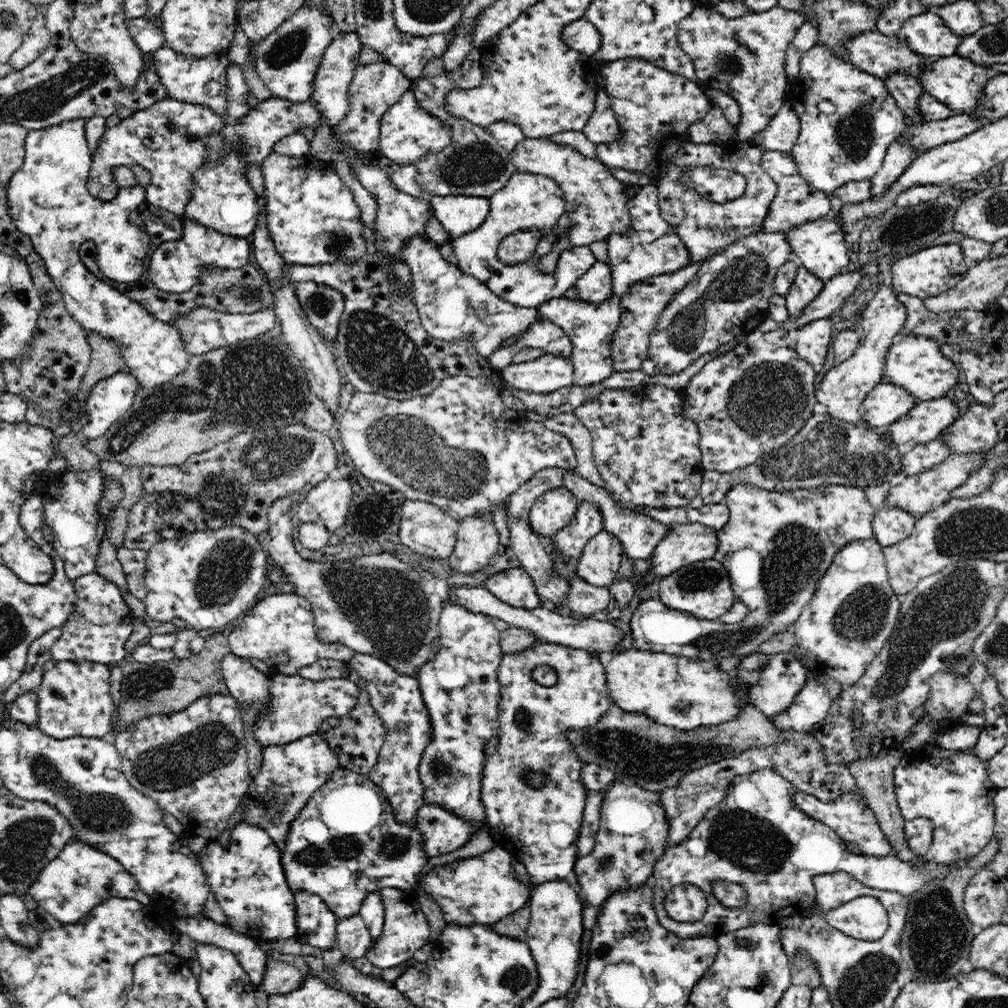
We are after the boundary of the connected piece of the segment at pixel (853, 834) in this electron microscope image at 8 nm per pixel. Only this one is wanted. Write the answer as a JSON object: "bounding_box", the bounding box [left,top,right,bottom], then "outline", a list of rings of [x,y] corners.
{"bounding_box":[795,791,894,857],"outline":[[[798,791],[795,795],[795,802],[808,815],[812,815],[826,826],[832,827],[832,830],[835,830],[843,841],[856,842],[860,852],[877,857],[894,854],[891,843],[880,828],[875,811],[867,805],[867,796],[864,796],[863,792],[845,792],[844,795],[840,795],[830,802],[824,802],[814,795]]]}

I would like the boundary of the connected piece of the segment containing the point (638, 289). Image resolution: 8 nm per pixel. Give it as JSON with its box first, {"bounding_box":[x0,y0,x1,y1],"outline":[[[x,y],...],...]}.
{"bounding_box":[609,261,700,372],"outline":[[[700,261],[692,262],[675,273],[660,274],[656,277],[648,277],[636,281],[626,289],[621,302],[621,320],[617,330],[613,332],[609,340],[609,358],[612,360],[613,372],[641,370],[642,361],[648,354],[649,338],[656,325],[659,324],[660,316],[666,309],[676,293],[679,293],[688,282],[696,276]]]}

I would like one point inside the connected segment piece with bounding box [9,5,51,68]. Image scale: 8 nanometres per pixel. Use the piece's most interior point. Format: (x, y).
(37, 39)

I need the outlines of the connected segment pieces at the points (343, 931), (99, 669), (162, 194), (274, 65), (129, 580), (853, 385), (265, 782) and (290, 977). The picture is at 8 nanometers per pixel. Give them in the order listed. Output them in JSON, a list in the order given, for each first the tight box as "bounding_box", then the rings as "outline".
[{"bounding_box":[336,914,373,960],"outline":[[[359,914],[339,919],[336,935],[337,951],[351,960],[365,956],[366,951],[373,945],[372,936]]]},{"bounding_box":[37,659,114,739],"outline":[[[50,659],[44,664],[40,691],[37,692],[37,725],[41,732],[57,739],[99,738],[111,732],[114,702],[110,697],[113,664],[93,660]]]},{"bounding_box":[87,96,226,216],"outline":[[[170,96],[155,102],[144,110],[133,111],[131,116],[123,118],[119,123],[116,123],[116,126],[108,127],[105,130],[97,151],[91,154],[93,160],[87,187],[96,198],[105,201],[114,199],[120,190],[113,175],[116,166],[132,167],[134,164],[140,164],[152,175],[150,185],[145,187],[146,201],[172,215],[184,216],[185,206],[192,192],[193,174],[202,163],[208,161],[205,140],[208,134],[220,130],[226,119],[212,110],[207,110],[205,106],[185,104],[185,102],[174,100]]]},{"bounding_box":[251,6,341,104],"outline":[[[302,6],[272,34],[251,44],[254,68],[268,90],[271,90],[272,96],[300,104],[310,102],[316,92],[316,76],[324,49],[341,35],[340,27],[326,11],[326,7]]]},{"bounding_box":[116,546,148,600],"outline":[[[123,546],[118,547],[116,552],[126,577],[127,590],[138,600],[143,600],[147,595],[145,556],[148,553],[147,550],[130,549]]]},{"bounding_box":[815,281,908,422],"outline":[[[890,281],[881,283],[880,290],[873,295],[864,310],[858,329],[858,348],[851,354],[851,357],[844,362],[835,364],[822,378],[815,395],[818,404],[827,406],[833,418],[846,419],[847,422],[861,420],[860,405],[869,391],[882,380],[888,349],[896,342],[902,328],[908,322],[908,310],[900,300],[898,292],[894,290]]]},{"bounding_box":[240,733,339,849],"outline":[[[319,733],[299,738],[287,745],[263,747],[261,766],[252,777],[249,792],[240,803],[245,806],[244,821],[265,830],[281,849],[290,834],[291,822],[339,768],[339,759]]]},{"bounding_box":[260,960,305,995],"outline":[[[272,960],[265,970],[260,987],[269,995],[283,995],[296,990],[304,982],[304,979],[305,976],[294,965]]]}]

